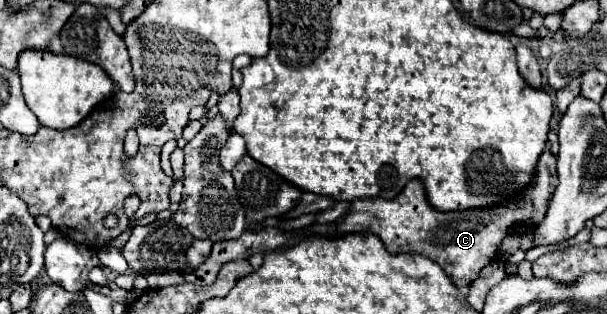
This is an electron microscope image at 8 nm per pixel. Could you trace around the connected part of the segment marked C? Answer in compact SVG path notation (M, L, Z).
M545 151L539 159L537 165L537 175L533 179L535 183L531 187L527 187L527 191L521 191L517 197L511 197L509 203L505 205L497 205L495 209L471 209L471 211L451 211L451 213L441 213L429 207L427 197L423 193L423 183L419 179L413 179L407 183L407 187L399 193L399 197L387 201L387 199L357 199L351 203L349 211L337 219L337 235L347 235L347 233L361 233L363 229L371 231L373 235L377 235L383 245L387 247L387 251L391 253L419 253L431 261L435 261L439 267L443 267L443 271L451 277L451 281L457 287L469 287L481 273L481 269L485 265L489 265L489 261L493 261L495 257L499 257L497 245L499 241L511 233L511 229L517 223L531 223L537 225L541 223L541 219L547 213L547 203L557 187L557 159Z

